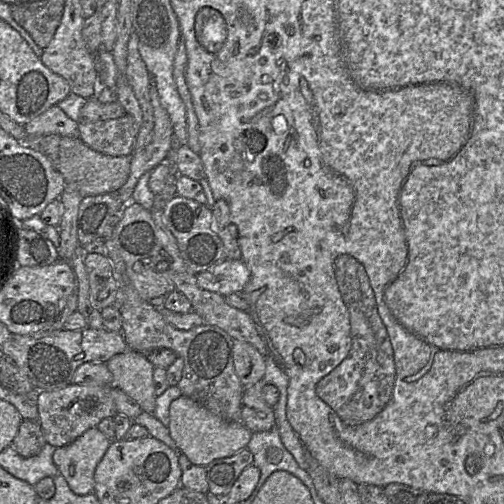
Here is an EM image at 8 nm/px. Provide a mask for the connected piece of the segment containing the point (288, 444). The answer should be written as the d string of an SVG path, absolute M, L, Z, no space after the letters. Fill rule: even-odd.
M281 390L281 399L278 399L277 404L273 407L275 425L277 426L281 441L285 448L291 453L298 465L307 471L305 447L287 419L286 407L287 390Z

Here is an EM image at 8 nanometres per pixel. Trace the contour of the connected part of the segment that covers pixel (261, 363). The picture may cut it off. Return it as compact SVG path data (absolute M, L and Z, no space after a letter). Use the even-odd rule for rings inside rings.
M233 340L233 365L236 375L244 387L261 385L265 375L265 358L252 344Z

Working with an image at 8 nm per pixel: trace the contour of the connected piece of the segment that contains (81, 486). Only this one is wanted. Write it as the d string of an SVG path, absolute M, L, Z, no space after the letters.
M96 427L85 431L70 444L56 448L53 463L76 495L87 495L94 490L94 472L107 451L109 440Z

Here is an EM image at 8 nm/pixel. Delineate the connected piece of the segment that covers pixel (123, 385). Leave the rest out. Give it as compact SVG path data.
M126 350L123 353L113 356L107 363L107 368L112 374L112 384L109 387L116 387L134 400L143 412L153 414L155 410L155 394L153 385L154 366L145 356L145 353Z

